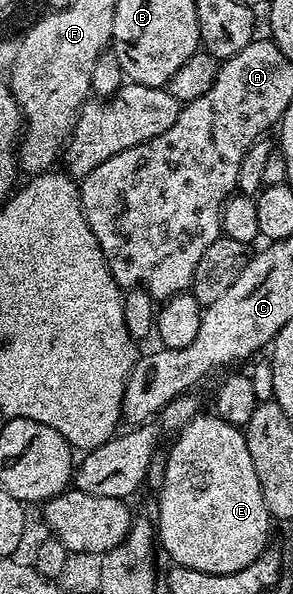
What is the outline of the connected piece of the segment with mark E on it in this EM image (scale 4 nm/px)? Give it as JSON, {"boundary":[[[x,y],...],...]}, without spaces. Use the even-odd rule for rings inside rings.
{"boundary":[[[200,413],[190,419],[185,426],[179,428],[174,436],[175,444],[170,445],[167,452],[168,464],[165,465],[164,487],[157,493],[159,499],[159,523],[157,519],[157,539],[167,550],[167,555],[172,564],[197,569],[201,573],[237,573],[237,569],[245,569],[268,546],[267,534],[271,531],[273,520],[271,514],[265,509],[265,497],[261,497],[261,481],[257,481],[257,469],[253,469],[253,457],[249,457],[249,445],[246,434],[240,428],[229,425],[229,421],[221,421],[214,413]]]}

